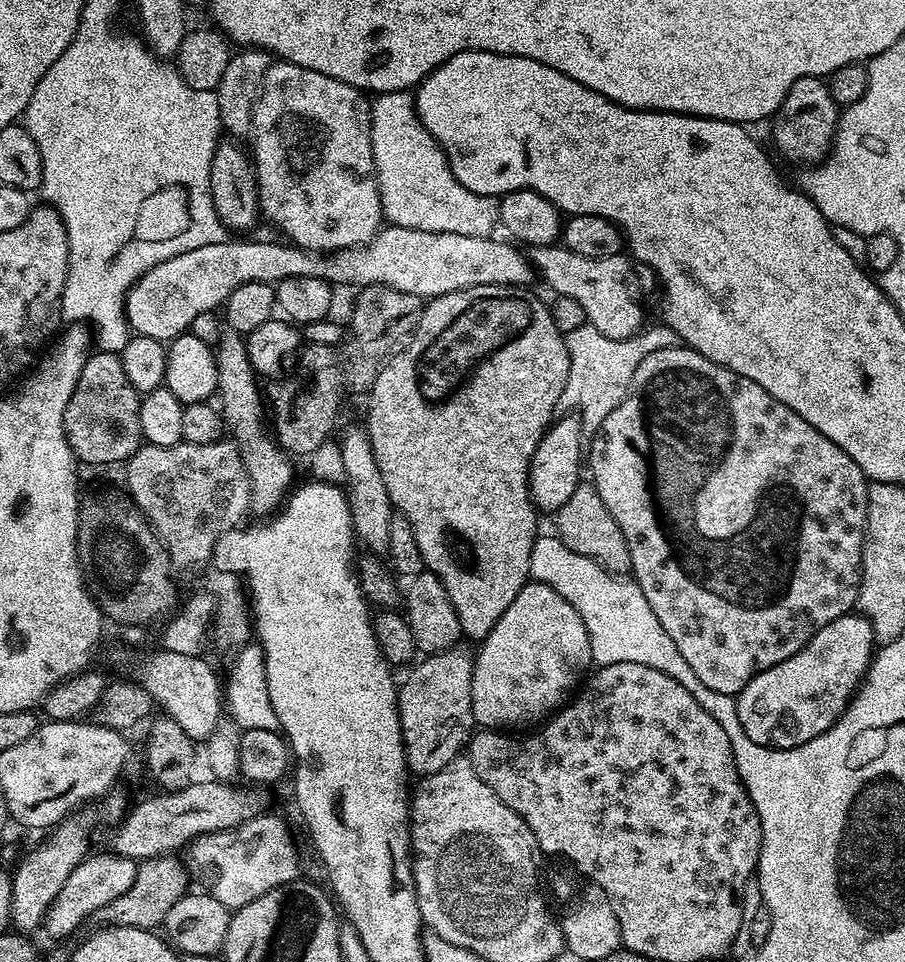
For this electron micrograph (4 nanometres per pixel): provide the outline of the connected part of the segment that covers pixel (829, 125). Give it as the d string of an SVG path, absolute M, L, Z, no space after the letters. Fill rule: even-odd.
M821 77L798 78L786 94L782 106L771 117L772 140L776 148L788 160L800 166L815 166L832 151L836 139L836 121L841 109L831 97L827 83Z

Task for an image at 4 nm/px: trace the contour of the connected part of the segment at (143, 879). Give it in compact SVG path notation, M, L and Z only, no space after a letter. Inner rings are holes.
M172 854L164 856L155 856L152 860L143 861L137 867L134 874L134 882L130 885L130 890L122 894L122 898L114 898L110 906L102 906L93 914L91 923L96 926L134 926L135 928L147 928L156 930L161 927L174 902L182 898L190 888L188 885L188 876L190 872L183 863L176 861L177 857Z

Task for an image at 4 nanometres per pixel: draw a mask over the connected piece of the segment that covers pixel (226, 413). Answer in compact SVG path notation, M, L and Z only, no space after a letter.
M221 327L220 340L214 345L214 351L218 370L216 383L218 404L222 409L224 423L230 429L231 439L240 449L241 460L252 483L251 511L253 513L256 511L260 515L257 517L264 518L273 510L279 509L289 495L294 484L291 464L293 461L289 453L273 439L266 427L266 400L262 395L262 384L260 388L258 373L252 369L252 363L248 361L245 337L230 327Z

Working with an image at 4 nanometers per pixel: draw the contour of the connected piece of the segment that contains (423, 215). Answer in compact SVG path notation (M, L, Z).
M408 90L402 92L381 92L371 101L370 111L372 114L372 157L374 158L374 166L376 167L376 185L380 191L384 220L389 225L397 224L403 228L417 228L418 230L426 230L427 232L466 234L467 236L492 236L494 232L492 227L495 229L498 224L497 201L493 197L479 196L470 190L466 190L466 186L462 186L462 182L458 182L458 178L454 178L454 174L448 169L448 159L444 151L440 149L440 143L429 134L426 126L422 126L422 122L416 116L416 102L413 93Z

